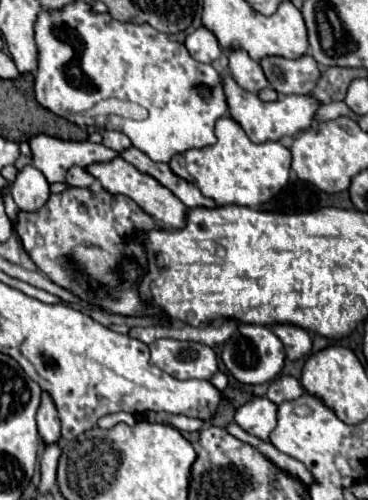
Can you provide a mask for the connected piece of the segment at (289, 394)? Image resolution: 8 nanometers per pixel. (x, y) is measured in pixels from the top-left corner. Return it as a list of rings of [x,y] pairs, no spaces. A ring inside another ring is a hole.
[[[281,375],[281,377],[277,377],[275,381],[271,381],[269,391],[267,391],[267,397],[269,397],[273,403],[281,405],[283,401],[293,401],[293,399],[301,397],[303,393],[305,393],[305,389],[303,389],[303,385],[299,383],[299,379],[291,377],[291,375]]]

